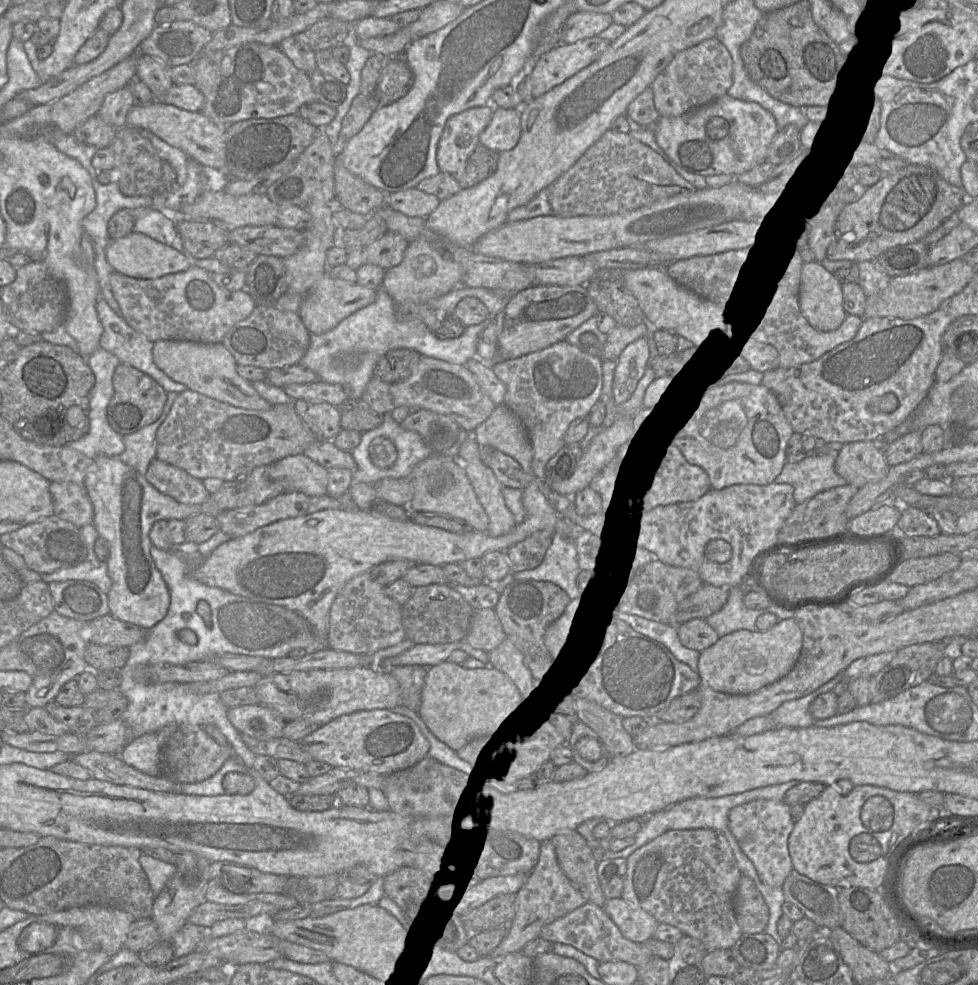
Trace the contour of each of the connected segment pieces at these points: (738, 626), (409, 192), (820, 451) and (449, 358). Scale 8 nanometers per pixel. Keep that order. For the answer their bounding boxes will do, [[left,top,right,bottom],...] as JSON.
[[705,587,762,638],[385,187,440,218],[775,444,847,504],[422,319,490,364]]

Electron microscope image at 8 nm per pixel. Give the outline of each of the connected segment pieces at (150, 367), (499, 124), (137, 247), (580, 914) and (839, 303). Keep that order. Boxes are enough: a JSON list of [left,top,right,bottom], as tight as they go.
[[96,296,187,393],[479,107,521,152],[106,233,191,279],[539,902,653,968],[799,264,847,332]]

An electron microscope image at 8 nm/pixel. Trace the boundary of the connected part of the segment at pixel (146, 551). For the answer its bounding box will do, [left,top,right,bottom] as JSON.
[84,456,200,630]

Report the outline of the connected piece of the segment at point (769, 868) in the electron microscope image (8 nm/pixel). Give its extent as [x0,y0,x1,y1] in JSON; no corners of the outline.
[728,799,795,887]

